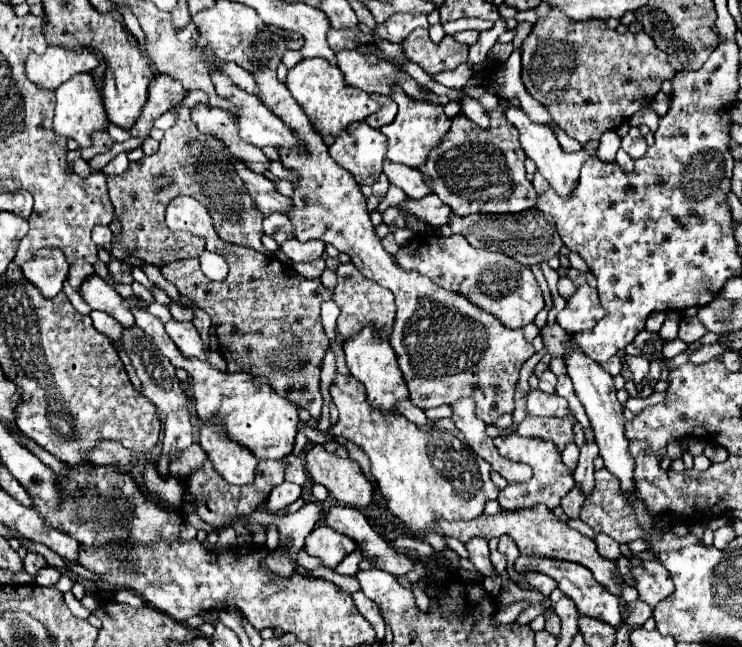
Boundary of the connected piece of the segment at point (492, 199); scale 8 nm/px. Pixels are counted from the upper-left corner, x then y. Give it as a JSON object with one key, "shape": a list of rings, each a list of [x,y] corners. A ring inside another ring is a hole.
{"shape":[[[516,99],[500,101],[500,105],[490,111],[490,129],[486,131],[472,125],[470,119],[456,115],[448,135],[440,143],[438,159],[420,167],[428,179],[428,187],[460,217],[466,217],[468,213],[520,213],[532,209],[536,203],[534,185],[526,179],[526,155],[520,147],[518,131],[504,115],[504,109],[510,105],[520,103]]]}

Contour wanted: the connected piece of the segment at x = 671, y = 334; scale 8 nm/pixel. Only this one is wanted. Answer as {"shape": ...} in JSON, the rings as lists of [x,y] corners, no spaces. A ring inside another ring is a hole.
{"shape":[[[665,320],[659,335],[668,342],[675,340],[678,337],[679,322],[680,320]]]}

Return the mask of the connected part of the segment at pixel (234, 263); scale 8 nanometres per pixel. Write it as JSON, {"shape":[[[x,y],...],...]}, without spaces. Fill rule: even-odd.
{"shape":[[[180,195],[170,201],[166,225],[170,231],[190,231],[206,239],[206,249],[222,255],[228,263],[230,271],[224,281],[210,281],[200,271],[198,259],[172,261],[160,269],[162,275],[178,287],[182,297],[194,301],[198,309],[210,315],[212,327],[220,339],[220,353],[228,361],[228,371],[264,375],[280,395],[304,407],[316,419],[322,409],[320,372],[329,347],[329,338],[320,320],[320,303],[332,299],[332,291],[328,291],[320,279],[306,281],[288,263],[248,247],[220,241],[208,209],[192,197]],[[270,355],[274,355],[282,367],[276,367]]]}

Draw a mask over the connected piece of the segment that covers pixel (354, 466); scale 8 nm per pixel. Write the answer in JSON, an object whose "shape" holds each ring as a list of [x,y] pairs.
{"shape":[[[314,445],[306,453],[306,469],[336,501],[356,507],[372,503],[372,485],[354,459],[342,459],[336,453],[328,453],[324,445]]]}

